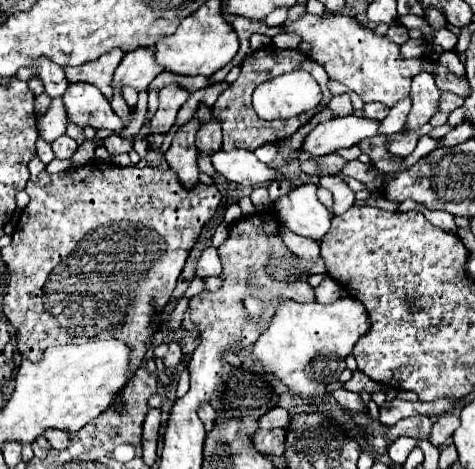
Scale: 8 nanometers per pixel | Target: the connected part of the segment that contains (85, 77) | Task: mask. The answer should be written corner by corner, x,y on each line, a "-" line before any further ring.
113,49
113,51
105,53
103,57
99,57
97,61
83,63
79,67
65,67
65,77
69,83
91,83
91,85
95,85
111,101
111,97
113,97
111,77
113,77
117,65
121,63
121,59
123,59
123,51

